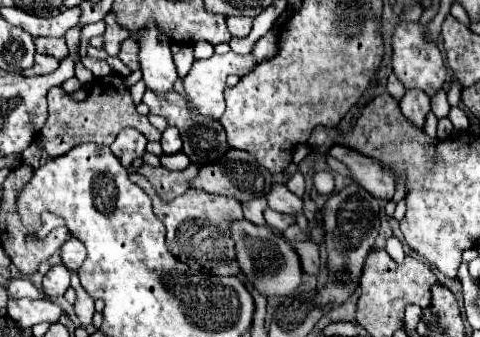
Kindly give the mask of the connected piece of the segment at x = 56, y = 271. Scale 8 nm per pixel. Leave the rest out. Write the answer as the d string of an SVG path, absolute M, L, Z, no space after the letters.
M54 266L48 270L48 274L42 278L42 294L46 296L64 296L64 292L70 288L70 272L66 266Z

